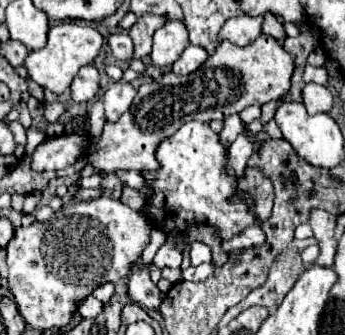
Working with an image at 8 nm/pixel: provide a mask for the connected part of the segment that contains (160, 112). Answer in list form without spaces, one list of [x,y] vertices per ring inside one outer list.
[[[261,34],[249,46],[235,46],[221,42],[213,56],[205,60],[201,68],[187,76],[165,72],[161,78],[145,82],[131,104],[131,108],[119,116],[117,122],[105,122],[97,152],[89,156],[89,164],[111,174],[115,170],[157,170],[155,160],[157,144],[175,134],[183,122],[223,120],[241,112],[247,106],[263,106],[265,102],[277,102],[289,94],[291,76],[295,70],[293,56],[267,34]]]

